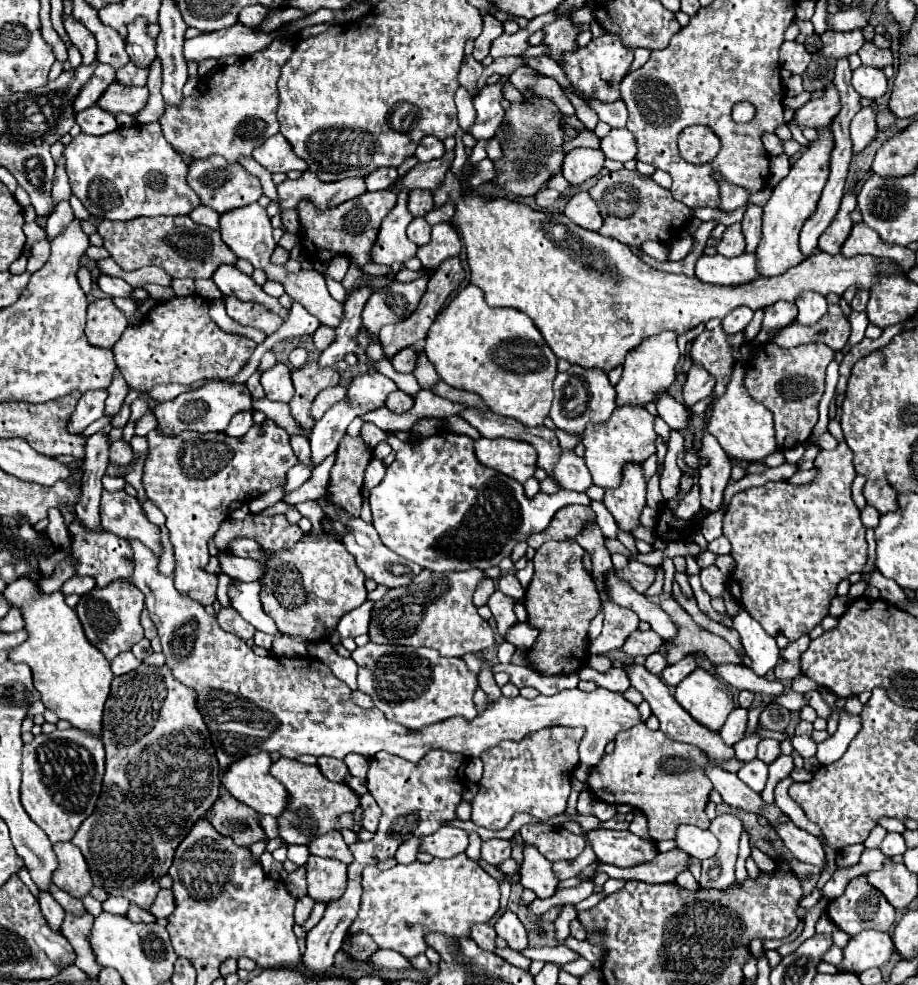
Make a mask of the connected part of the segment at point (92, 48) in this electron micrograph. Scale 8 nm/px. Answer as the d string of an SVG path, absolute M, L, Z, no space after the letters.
M64 16L64 28L72 40L72 44L80 50L82 54L82 64L92 64L96 62L96 38L90 34L86 26L76 22L72 16Z

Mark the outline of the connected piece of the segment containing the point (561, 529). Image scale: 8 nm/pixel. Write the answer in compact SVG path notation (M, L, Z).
M566 506L558 510L550 526L542 534L534 534L526 540L530 548L540 548L548 540L570 540L584 528L584 524L594 522L594 510L590 506Z

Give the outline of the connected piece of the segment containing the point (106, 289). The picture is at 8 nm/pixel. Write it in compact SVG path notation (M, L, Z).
M100 274L96 282L98 282L98 288L104 294L108 294L110 298L114 298L114 296L128 296L128 298L132 298L130 296L132 294L132 286L128 282L124 282L122 278L114 278L114 276L108 276L108 274Z

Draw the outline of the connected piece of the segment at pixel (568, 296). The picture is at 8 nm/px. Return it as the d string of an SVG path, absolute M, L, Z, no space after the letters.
M464 166L462 172L456 176L448 172L442 188L434 192L436 208L440 208L448 196L456 202L456 214L452 218L452 224L462 228L462 240L466 244L468 266L472 272L470 282L484 292L484 298L490 306L510 306L528 314L558 358L564 358L570 364L578 364L584 368L600 368L604 372L610 372L612 368L622 366L624 356L630 350L638 348L644 338L656 336L664 330L684 334L696 328L698 324L706 324L710 318L724 318L738 306L760 310L778 300L794 302L804 290L814 290L824 296L830 292L842 296L852 284L858 284L858 288L872 288L872 284L878 280L876 274L898 272L892 262L880 262L872 256L846 258L842 254L832 256L826 252L814 252L810 258L780 276L758 278L756 282L750 282L746 286L714 286L700 282L698 278L658 272L646 266L626 244L614 238L606 238L598 232L584 230L572 224L564 214L532 210L526 204L510 202L506 198L486 200L484 196L474 196L472 192L460 196L458 192L470 170L472 166Z

